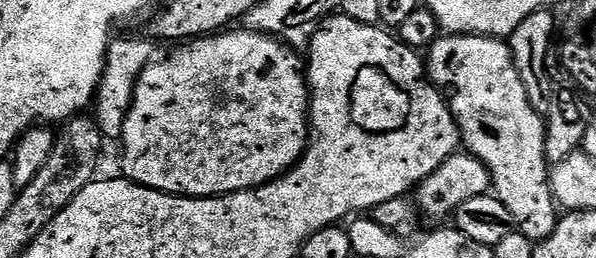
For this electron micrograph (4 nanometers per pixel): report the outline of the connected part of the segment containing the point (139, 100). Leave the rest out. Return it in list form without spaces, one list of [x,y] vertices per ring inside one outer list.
[[[247,27],[236,28],[195,38],[173,48],[176,50],[169,57],[164,57],[161,61],[153,60],[145,65],[136,79],[136,87],[132,90],[132,106],[128,108],[124,130],[119,136],[119,140],[124,141],[123,176],[127,180],[134,181],[147,189],[157,189],[160,193],[174,193],[178,197],[222,197],[226,193],[241,193],[265,185],[267,181],[275,181],[277,177],[281,177],[300,162],[300,157],[308,146],[309,111],[308,79],[301,54],[269,34],[255,33]]]

